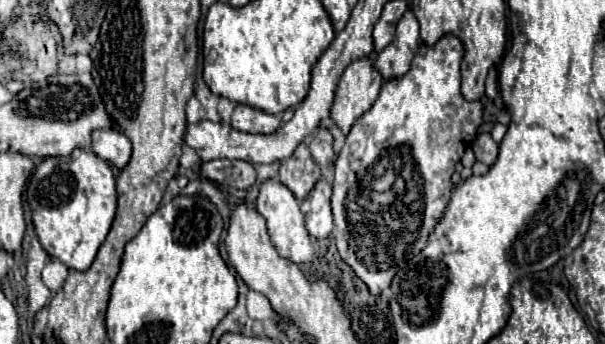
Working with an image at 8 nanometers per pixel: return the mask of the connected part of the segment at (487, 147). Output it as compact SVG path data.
M478 134L472 142L472 150L476 154L476 160L486 166L492 166L498 158L498 144L490 138L490 134Z

